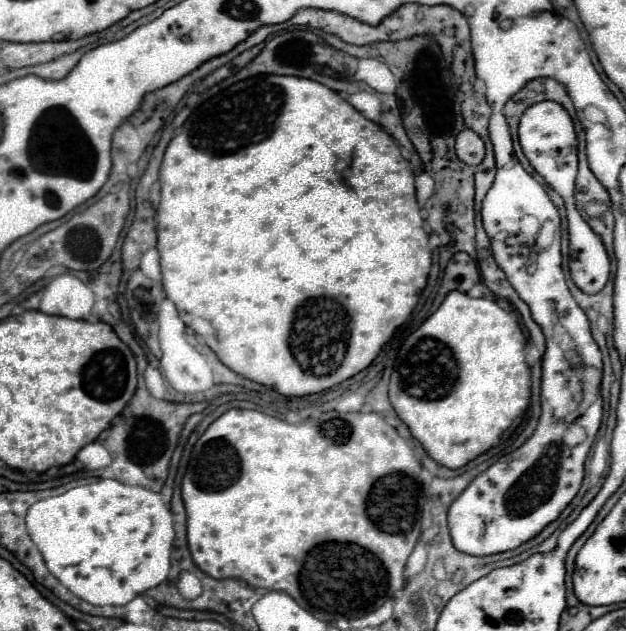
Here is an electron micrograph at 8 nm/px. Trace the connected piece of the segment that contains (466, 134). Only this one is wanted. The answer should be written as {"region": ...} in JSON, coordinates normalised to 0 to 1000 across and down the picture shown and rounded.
{"region":[[[743,204],[730,214],[730,227],[727,227],[727,239],[730,239],[730,249],[746,258],[746,261],[765,261],[772,255],[772,246],[775,246],[775,230],[768,223],[768,217],[752,208],[752,204]]]}

